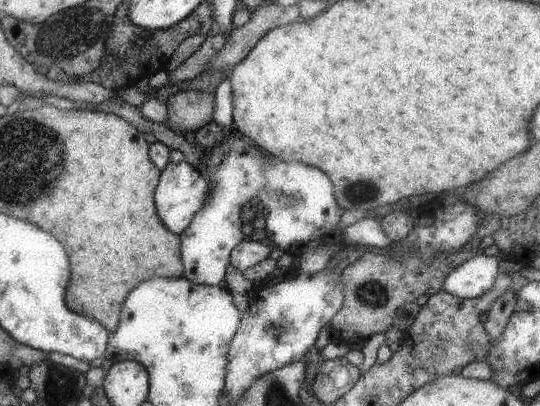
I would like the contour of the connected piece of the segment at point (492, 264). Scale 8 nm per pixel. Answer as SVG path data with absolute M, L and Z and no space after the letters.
M476 254L472 259L460 264L459 267L453 268L446 277L443 290L453 293L455 296L462 299L472 299L473 297L481 296L485 293L492 292L492 286L499 278L499 258L483 254Z

